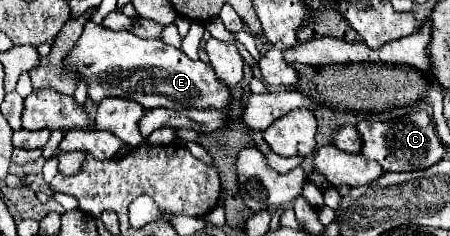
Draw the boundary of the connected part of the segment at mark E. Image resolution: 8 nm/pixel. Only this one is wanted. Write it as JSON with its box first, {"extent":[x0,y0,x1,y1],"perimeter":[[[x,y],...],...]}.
{"extent":[64,20,230,108],"perimeter":[[[92,20],[84,24],[80,40],[64,58],[64,70],[74,72],[88,82],[88,98],[100,104],[108,96],[130,98],[144,108],[222,108],[230,98],[230,88],[222,84],[212,66],[200,60],[190,60],[182,50],[164,44],[162,40],[144,40],[128,30],[108,30]]]}

